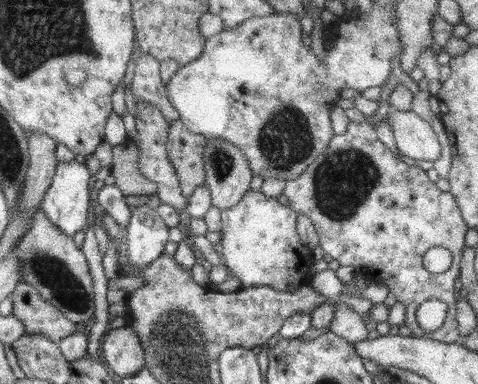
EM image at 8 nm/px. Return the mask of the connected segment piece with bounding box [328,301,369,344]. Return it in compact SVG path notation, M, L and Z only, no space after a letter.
M340 301L335 302L334 305L334 318L328 326L329 330L352 344L366 339L369 330L366 328L361 315Z

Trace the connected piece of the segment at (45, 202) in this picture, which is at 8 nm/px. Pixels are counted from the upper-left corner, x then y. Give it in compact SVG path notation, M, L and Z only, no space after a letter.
M75 159L57 163L55 175L45 192L40 208L48 217L49 222L55 224L65 235L73 237L76 232L84 229L90 200L90 178L91 174L84 163Z

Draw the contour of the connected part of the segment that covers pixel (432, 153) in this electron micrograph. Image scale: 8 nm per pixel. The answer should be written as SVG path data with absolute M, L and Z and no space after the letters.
M394 110L387 115L386 123L391 127L396 146L404 155L414 160L435 163L440 156L440 141L430 124L412 110Z

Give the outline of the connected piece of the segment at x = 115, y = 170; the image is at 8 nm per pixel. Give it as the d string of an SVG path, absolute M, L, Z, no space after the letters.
M127 138L122 144L113 146L112 152L110 171L116 179L115 185L124 196L157 194L157 184L139 171L140 149L134 140Z

